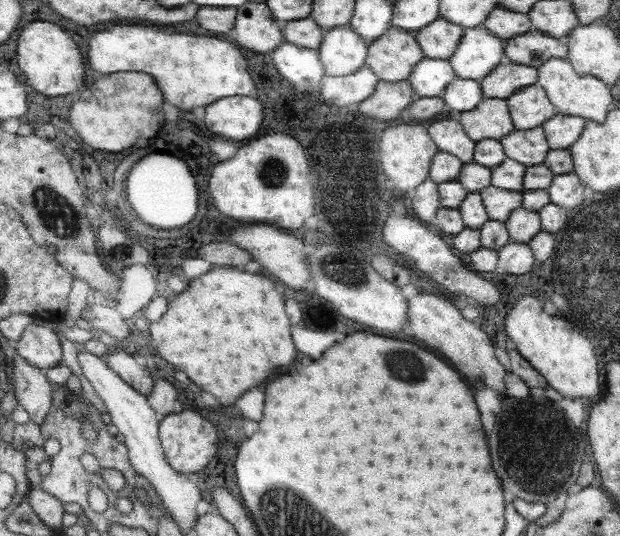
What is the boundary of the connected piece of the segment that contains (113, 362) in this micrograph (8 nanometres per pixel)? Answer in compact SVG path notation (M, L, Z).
M126 347L119 350L112 349L106 358L108 365L137 392L147 397L151 396L157 382L155 376L137 364L135 358L131 354L127 354L123 348Z

